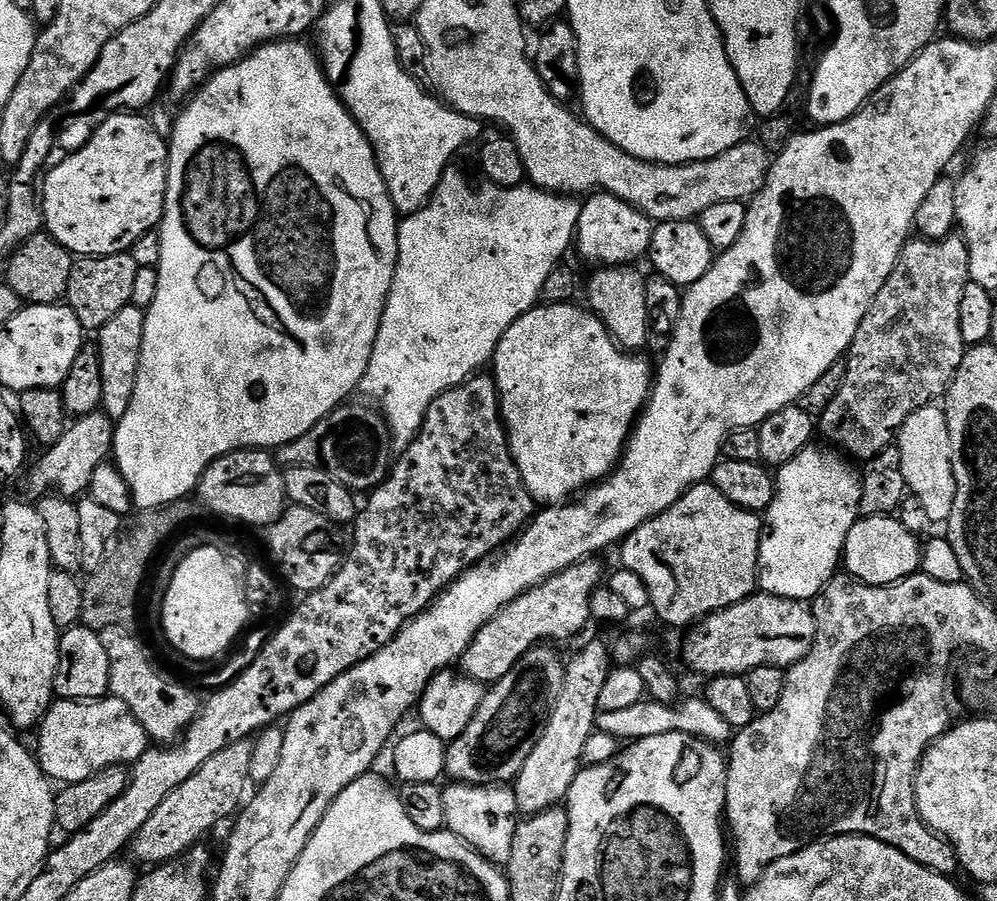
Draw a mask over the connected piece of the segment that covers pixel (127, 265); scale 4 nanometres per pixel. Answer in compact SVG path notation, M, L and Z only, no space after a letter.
M131 251L109 256L85 256L77 259L70 270L70 286L66 303L74 310L78 322L86 330L99 330L118 314L127 304L131 304L134 294L134 277L140 267L134 262Z

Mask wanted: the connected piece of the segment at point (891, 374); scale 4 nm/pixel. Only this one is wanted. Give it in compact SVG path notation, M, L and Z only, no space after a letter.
M953 234L941 240L912 238L904 245L898 262L890 274L890 278L886 278L886 286L882 286L882 290L878 290L878 294L874 298L866 318L862 318L862 322L858 326L858 334L854 334L854 342L848 348L846 359L844 360L846 378L842 378L842 390L838 390L838 395L834 397L834 402L830 402L830 406L826 406L826 410L818 417L819 435L821 432L829 440L825 441L833 449L847 454L853 461L867 462L874 459L878 454L882 454L884 448L889 447L897 439L900 428L906 422L906 418L910 418L910 414L914 414L920 408L935 405L943 397L944 393L948 391L948 385L951 384L958 366L962 366L962 358L966 351L966 345L962 338L962 329L958 323L958 309L960 309L962 303L962 290L966 290L966 286L970 282L968 277L969 266L970 256L967 254L967 242L964 241L963 236L960 234Z

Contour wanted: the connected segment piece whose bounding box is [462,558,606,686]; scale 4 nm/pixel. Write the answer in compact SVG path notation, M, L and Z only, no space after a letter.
M596 558L580 560L574 566L546 578L538 586L526 590L521 596L514 598L514 602L502 606L502 610L498 610L498 614L494 614L494 618L490 618L490 622L486 622L482 626L482 630L478 630L478 634L464 651L463 675L485 686L494 685L502 678L506 678L506 674L510 674L510 670L514 670L518 658L522 658L522 654L526 654L532 648L541 647L545 642L556 642L552 640L568 640L571 636L578 635L592 620L590 598L593 590L601 587L606 576L606 571L604 572L603 566L598 561L599 559Z

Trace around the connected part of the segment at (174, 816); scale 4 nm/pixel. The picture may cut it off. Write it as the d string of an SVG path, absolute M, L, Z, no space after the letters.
M239 740L234 742L234 746L226 746L226 750L218 750L214 758L207 760L191 778L186 778L186 782L182 782L182 786L178 786L178 790L169 794L162 806L150 814L146 826L142 826L142 830L133 838L131 859L137 865L148 864L144 866L173 863L185 852L197 847L203 841L200 839L211 828L218 827L227 816L235 817L245 799L244 787L250 784L251 753L252 740Z

